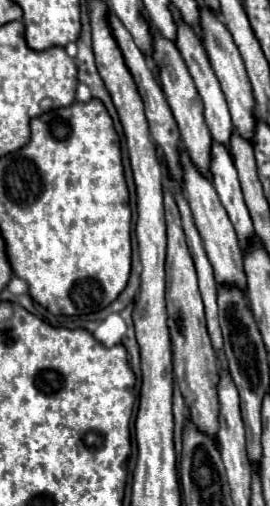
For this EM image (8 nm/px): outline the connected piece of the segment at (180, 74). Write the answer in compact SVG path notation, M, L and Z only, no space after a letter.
M153 33L153 47L155 47L153 61L161 69L159 71L159 83L161 83L165 97L167 97L167 103L173 111L173 117L179 125L185 151L189 153L189 159L193 161L193 165L197 165L197 169L201 169L201 175L209 179L209 173L205 173L205 169L209 169L209 141L213 141L213 139L211 139L209 127L205 125L205 119L203 119L203 101L197 93L195 81L193 81L193 77L191 77L191 73L183 61L179 49L175 47L175 43L161 37L159 33Z

